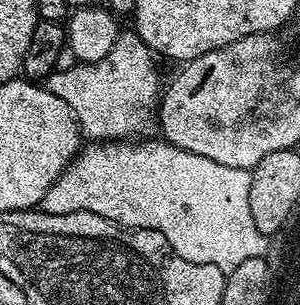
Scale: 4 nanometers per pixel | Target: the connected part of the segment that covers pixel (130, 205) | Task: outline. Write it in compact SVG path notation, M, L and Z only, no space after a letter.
M133 30L121 32L114 48L102 57L101 61L82 63L68 70L55 70L48 75L44 86L48 91L69 105L76 117L81 134L85 138L98 141L104 139L124 139L132 137L152 137L145 143L92 143L81 146L77 156L58 177L58 181L46 193L42 210L47 215L58 213L98 213L122 227L141 227L151 231L160 231L166 241L186 261L202 265L218 265L225 273L238 269L242 261L265 258L269 236L261 233L254 225L254 216L250 213L251 171L230 169L230 165L218 165L210 157L178 149L163 138L156 137L159 132L159 112L152 109L157 104L162 91L160 73L155 63L154 53Z

